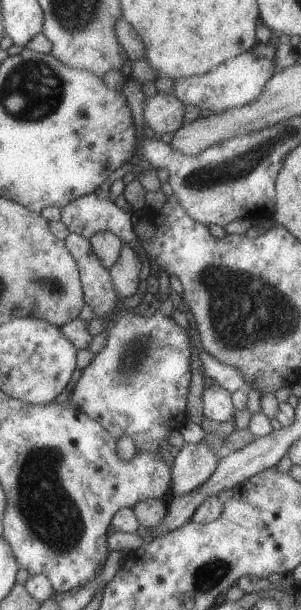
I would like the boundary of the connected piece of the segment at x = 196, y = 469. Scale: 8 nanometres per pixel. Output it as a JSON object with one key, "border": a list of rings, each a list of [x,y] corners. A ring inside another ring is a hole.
{"border":[[[203,442],[185,443],[170,470],[170,496],[182,495],[205,482],[215,470],[218,456]]]}

